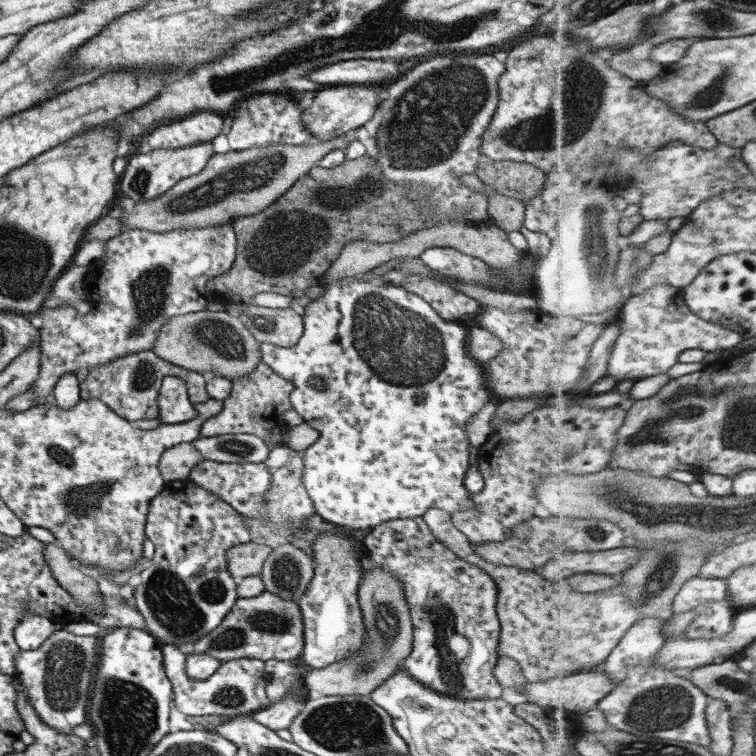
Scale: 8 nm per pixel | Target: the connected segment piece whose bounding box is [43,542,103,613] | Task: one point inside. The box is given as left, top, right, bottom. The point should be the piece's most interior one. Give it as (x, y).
(84, 588)

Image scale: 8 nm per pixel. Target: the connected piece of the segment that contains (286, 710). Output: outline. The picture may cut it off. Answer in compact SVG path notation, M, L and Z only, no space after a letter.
M295 671L290 675L295 679L291 682L285 697L282 700L272 701L268 708L260 709L252 714L256 722L272 731L287 730L304 704L303 676L297 676Z

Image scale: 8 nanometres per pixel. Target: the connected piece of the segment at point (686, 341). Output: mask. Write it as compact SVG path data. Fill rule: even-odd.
M657 284L644 294L633 295L622 308L621 318L624 330L613 350L608 374L618 382L666 374L681 362L686 350L728 350L736 348L745 339L740 332L702 319L691 310L684 290L668 284Z

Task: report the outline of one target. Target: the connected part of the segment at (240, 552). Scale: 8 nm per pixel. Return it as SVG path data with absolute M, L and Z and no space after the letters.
M253 541L233 546L227 550L228 570L237 581L247 576L260 575L264 562L272 551L272 546L260 545Z

